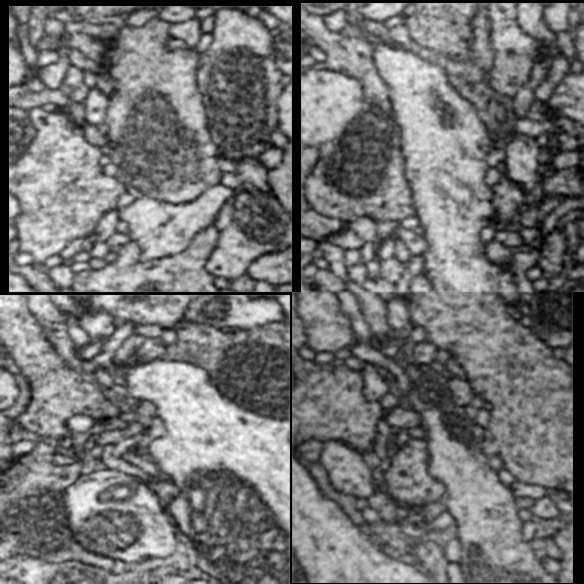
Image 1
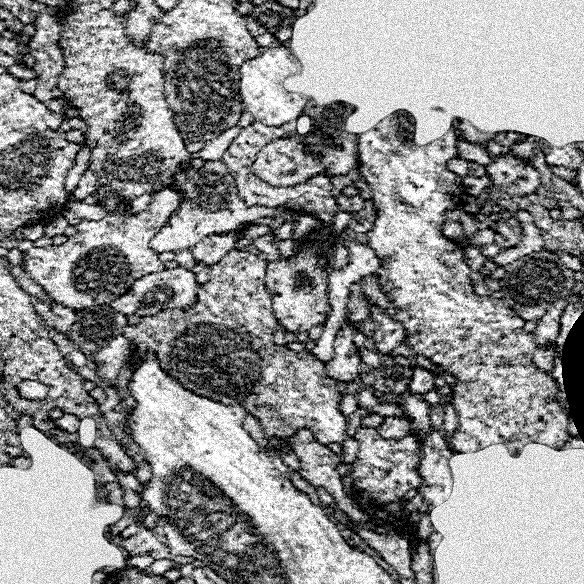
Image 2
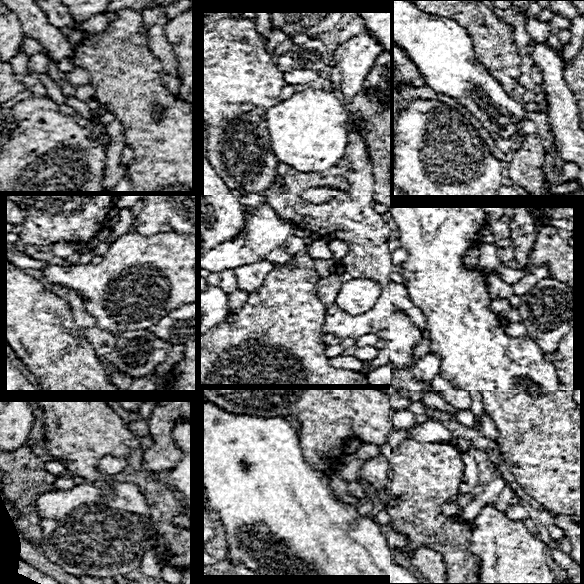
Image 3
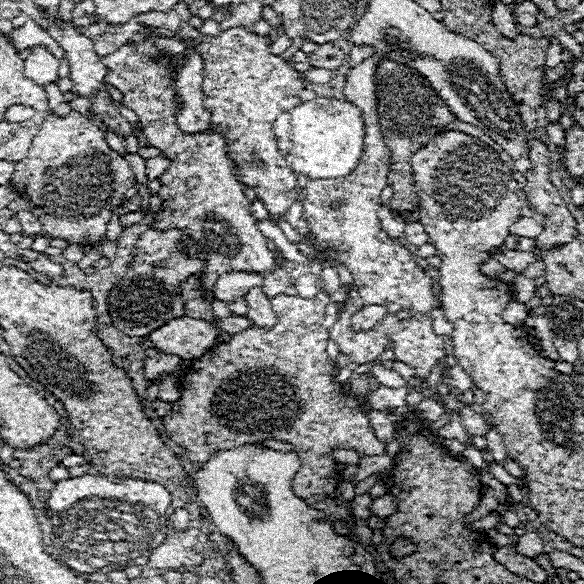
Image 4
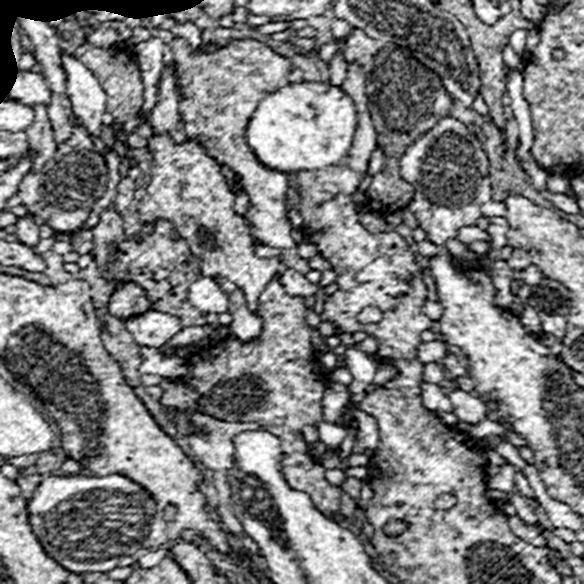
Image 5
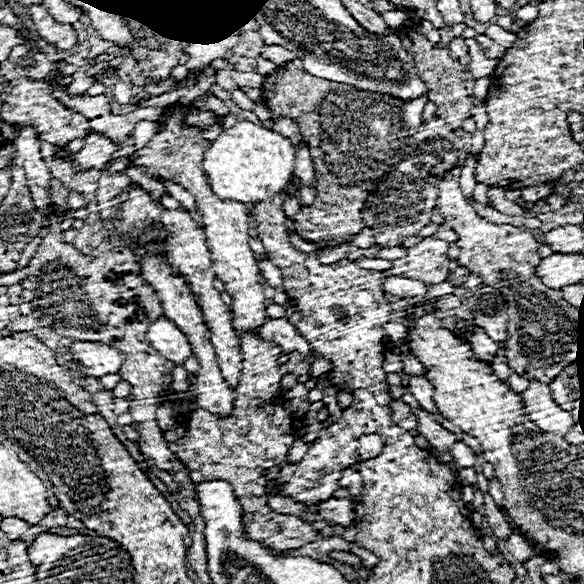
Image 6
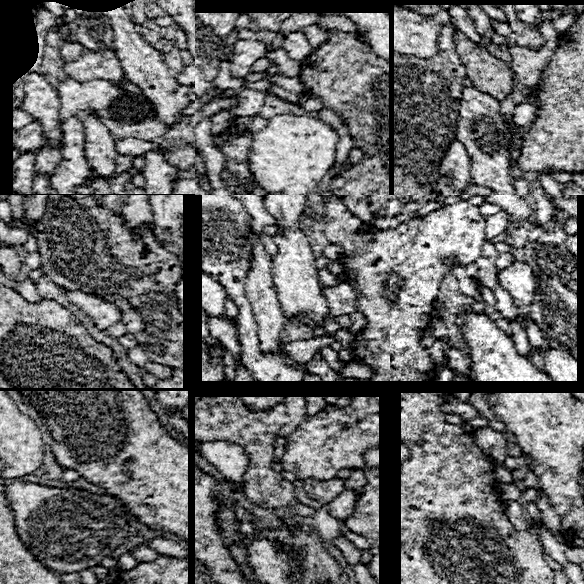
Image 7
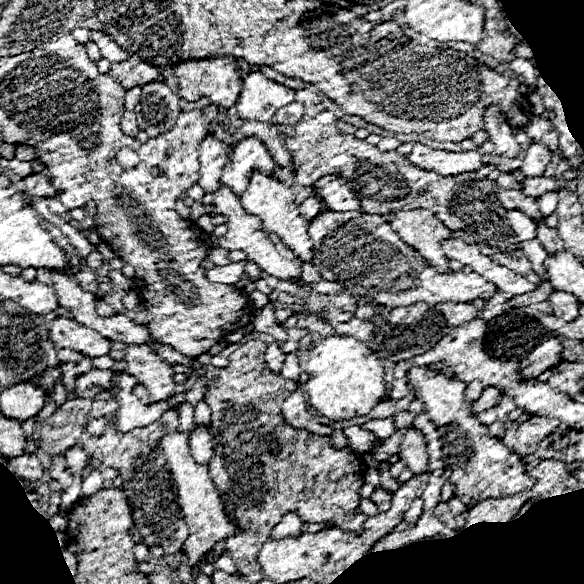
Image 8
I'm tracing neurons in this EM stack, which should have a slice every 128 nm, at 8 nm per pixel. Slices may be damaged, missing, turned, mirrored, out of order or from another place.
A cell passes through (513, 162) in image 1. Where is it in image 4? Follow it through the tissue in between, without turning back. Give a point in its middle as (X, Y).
(467, 76)

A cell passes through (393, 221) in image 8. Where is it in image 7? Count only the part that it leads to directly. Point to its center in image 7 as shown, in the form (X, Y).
(159, 174)

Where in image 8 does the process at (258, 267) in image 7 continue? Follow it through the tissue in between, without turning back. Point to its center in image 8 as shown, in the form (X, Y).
(273, 203)

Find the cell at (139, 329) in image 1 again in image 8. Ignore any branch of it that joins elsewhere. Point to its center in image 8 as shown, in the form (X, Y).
(446, 163)

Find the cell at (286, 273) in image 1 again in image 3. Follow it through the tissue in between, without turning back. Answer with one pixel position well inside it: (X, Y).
(250, 277)

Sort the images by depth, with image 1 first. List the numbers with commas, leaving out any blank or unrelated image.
1, 2, 3, 4, 5, 6, 7, 8

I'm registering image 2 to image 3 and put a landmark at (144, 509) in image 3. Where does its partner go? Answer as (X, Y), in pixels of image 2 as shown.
(109, 475)

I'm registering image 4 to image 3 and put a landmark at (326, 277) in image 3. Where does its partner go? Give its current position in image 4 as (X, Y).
(337, 299)

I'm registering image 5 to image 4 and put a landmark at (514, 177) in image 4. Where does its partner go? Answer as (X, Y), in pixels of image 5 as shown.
(489, 155)

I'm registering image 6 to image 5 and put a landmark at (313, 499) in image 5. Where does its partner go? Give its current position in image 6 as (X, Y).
(292, 537)

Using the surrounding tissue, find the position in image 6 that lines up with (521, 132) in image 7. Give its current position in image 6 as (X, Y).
(474, 145)

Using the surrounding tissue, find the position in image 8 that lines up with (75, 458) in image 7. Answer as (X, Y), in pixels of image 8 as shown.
(383, 34)

